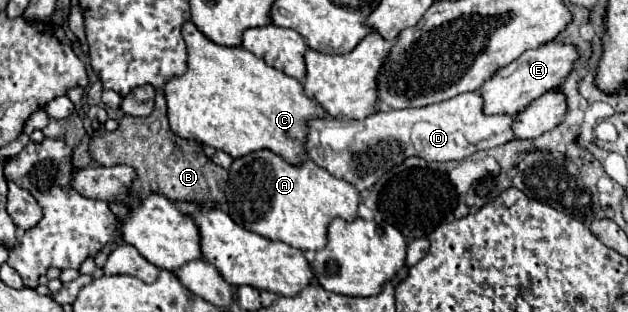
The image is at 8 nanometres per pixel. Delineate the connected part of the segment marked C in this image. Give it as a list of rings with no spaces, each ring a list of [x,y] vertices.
[[[192,21],[184,23],[182,37],[188,49],[188,71],[164,85],[170,129],[184,139],[226,151],[234,159],[258,149],[270,149],[290,165],[300,165],[308,157],[306,121],[328,117],[304,93],[304,85],[268,67],[244,47],[220,47],[212,43]]]

